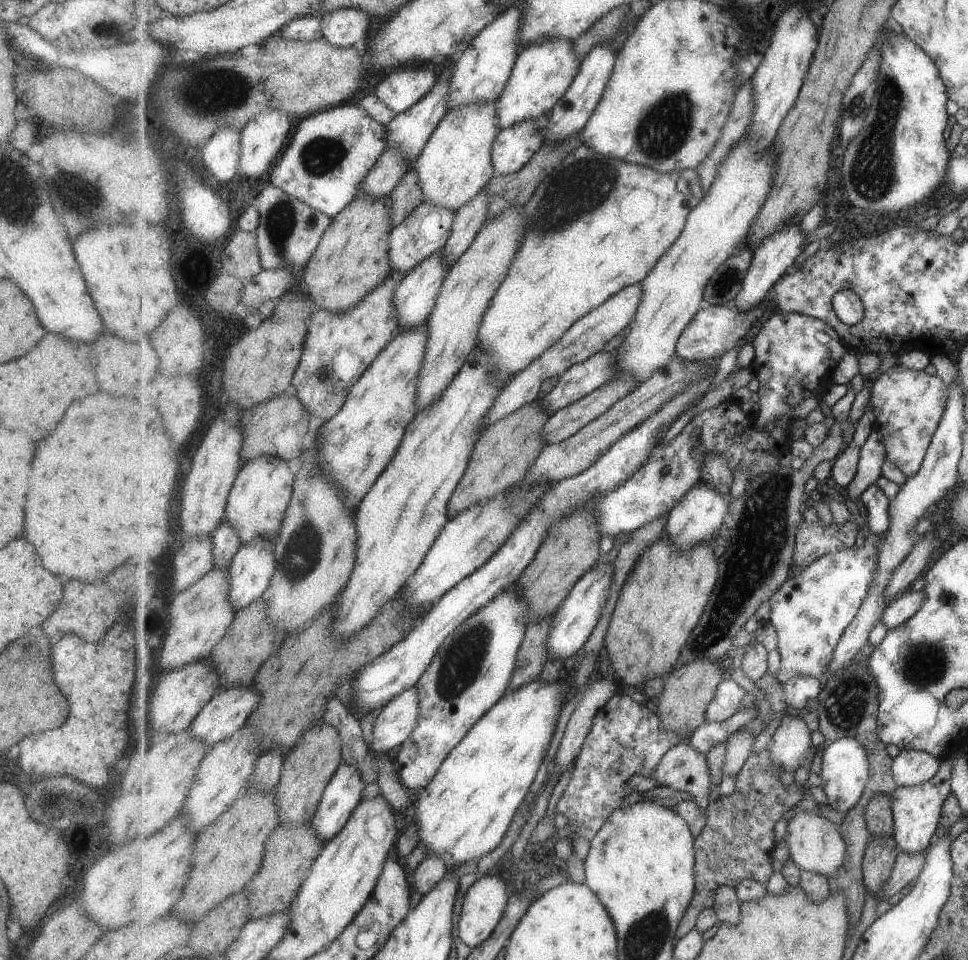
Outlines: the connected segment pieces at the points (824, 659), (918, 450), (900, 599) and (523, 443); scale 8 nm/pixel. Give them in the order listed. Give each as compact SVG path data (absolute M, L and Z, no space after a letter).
M870 534L861 549L852 547L826 554L803 573L789 577L770 598L769 620L777 629L782 654L778 672L781 686L798 676L824 680L842 636L869 594L878 565L878 544L883 537Z
M895 364L876 380L870 394L870 408L875 416L873 428L884 436L887 458L907 479L913 478L921 470L934 434L940 428L948 388L937 375Z
M924 589L920 591L907 590L901 593L897 598L893 599L887 610L882 616L881 622L887 626L888 630L901 626L903 622L915 616L927 600L927 593Z
M541 393L539 399L524 404L515 412L501 417L484 430L480 440L477 441L476 450L470 458L468 469L460 480L460 484L457 485L449 503L450 520L478 502L496 497L524 480L548 445L541 434L553 414L540 401L543 396L545 394Z

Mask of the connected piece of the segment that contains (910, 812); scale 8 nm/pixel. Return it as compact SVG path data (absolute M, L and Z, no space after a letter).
M941 760L939 772L920 785L897 787L891 794L892 809L894 810L894 824L896 832L894 838L898 842L901 853L919 854L929 848L932 839L937 834L939 818L941 818L941 804L947 794L951 792L950 779L950 760Z

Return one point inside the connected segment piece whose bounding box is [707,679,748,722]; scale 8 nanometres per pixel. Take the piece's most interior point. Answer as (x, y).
(727, 702)

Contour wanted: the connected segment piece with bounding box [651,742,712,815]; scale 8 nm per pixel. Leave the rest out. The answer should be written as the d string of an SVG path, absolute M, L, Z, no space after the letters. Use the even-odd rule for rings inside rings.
M680 743L669 750L651 778L658 781L659 786L688 792L707 815L712 770L706 754L691 743Z

